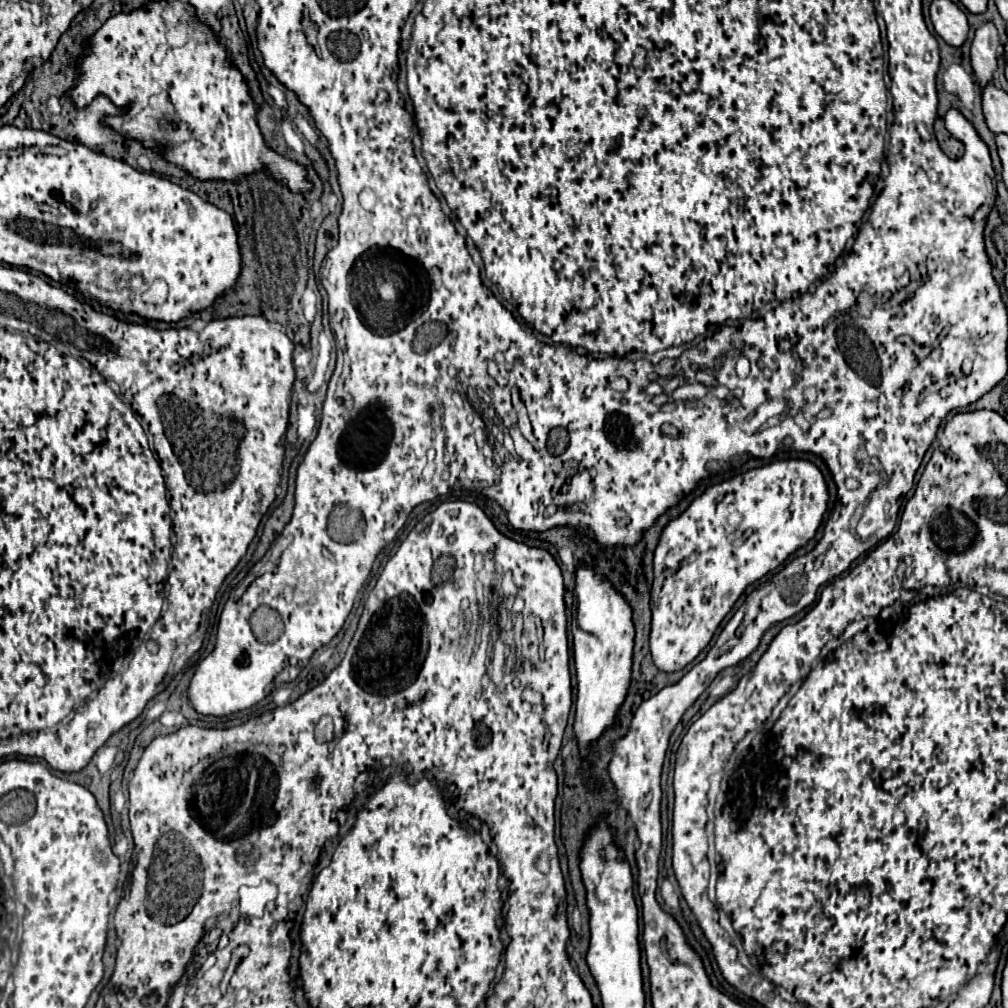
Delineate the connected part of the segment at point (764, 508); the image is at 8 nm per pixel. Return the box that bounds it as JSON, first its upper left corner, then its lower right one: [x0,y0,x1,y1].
[650,458,828,672]

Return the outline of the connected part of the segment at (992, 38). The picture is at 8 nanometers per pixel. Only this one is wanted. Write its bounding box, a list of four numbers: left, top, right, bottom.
[970,22,1000,88]

